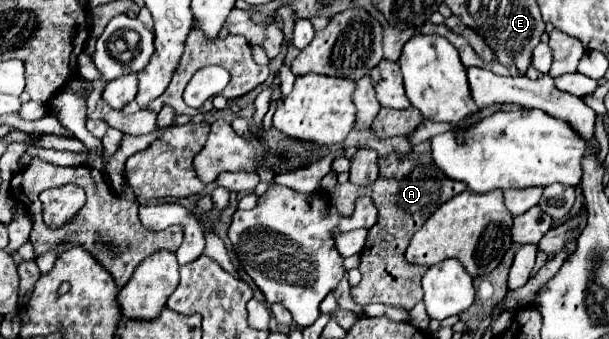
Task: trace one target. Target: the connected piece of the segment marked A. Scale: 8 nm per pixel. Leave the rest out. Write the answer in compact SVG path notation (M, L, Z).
M391 152L387 156L379 158L379 180L375 184L367 184L367 188L357 188L351 182L337 184L331 192L331 204L337 208L341 216L351 216L355 210L355 200L359 196L369 196L373 198L377 210L379 210L379 220L377 224L369 230L367 234L367 244L361 252L361 264L359 272L363 274L359 286L351 288L351 298L367 306L371 302L379 302L385 306L399 306L403 310L411 310L421 298L423 298L423 288L421 288L421 278L427 270L427 266L413 266L407 264L405 260L405 250L409 246L411 236L417 232L419 226L447 200L453 196L461 194L467 186L463 182L455 182L447 178L433 162L431 152L417 154L397 154Z

